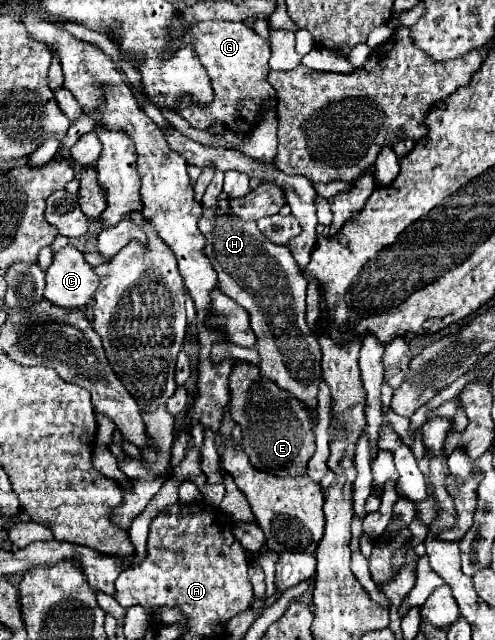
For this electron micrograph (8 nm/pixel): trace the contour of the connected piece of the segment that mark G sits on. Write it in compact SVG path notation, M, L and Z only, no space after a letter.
M202 22L192 26L184 40L194 44L196 54L200 56L200 62L212 80L214 100L204 108L190 104L190 100L182 100L178 114L194 128L208 128L212 122L220 120L234 132L250 132L258 122L262 100L276 94L266 80L270 72L270 44L260 38L246 22Z

